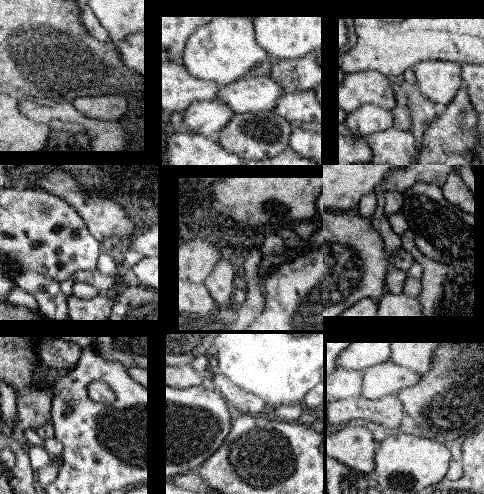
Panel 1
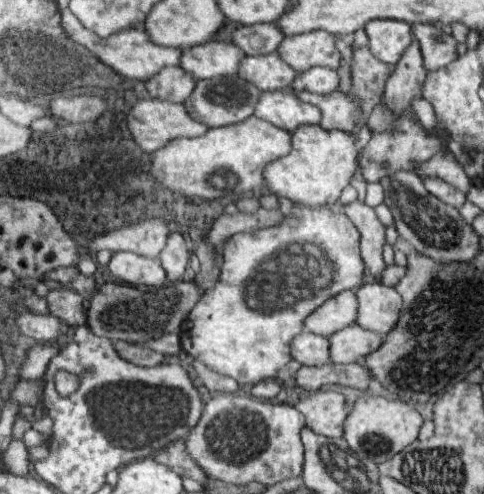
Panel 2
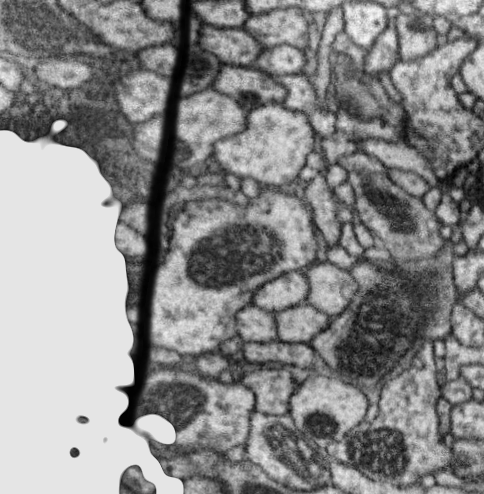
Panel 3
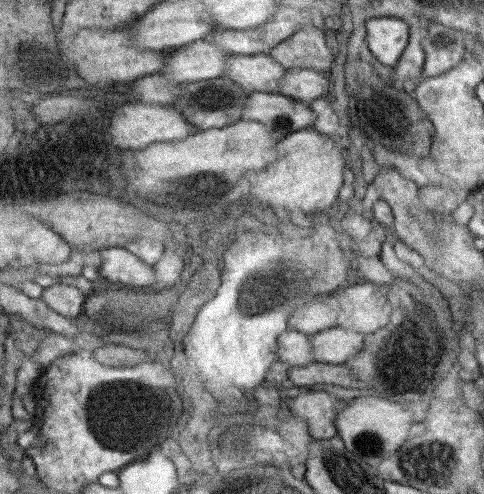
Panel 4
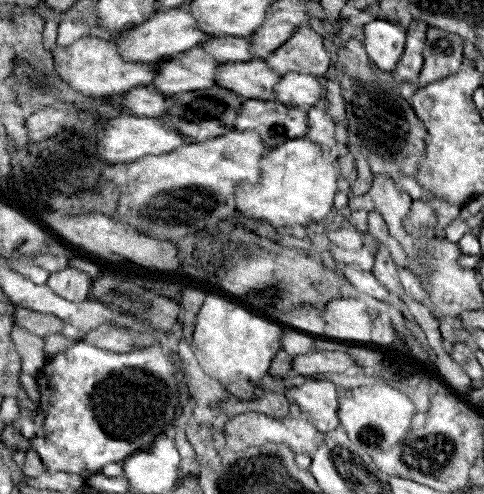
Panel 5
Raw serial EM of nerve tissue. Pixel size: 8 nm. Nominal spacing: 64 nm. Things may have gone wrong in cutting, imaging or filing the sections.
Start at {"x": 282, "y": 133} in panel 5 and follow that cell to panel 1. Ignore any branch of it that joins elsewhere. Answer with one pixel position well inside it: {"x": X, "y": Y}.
{"x": 343, "y": 150}

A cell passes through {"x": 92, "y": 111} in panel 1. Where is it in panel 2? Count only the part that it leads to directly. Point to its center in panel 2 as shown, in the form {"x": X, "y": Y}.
{"x": 74, "y": 109}

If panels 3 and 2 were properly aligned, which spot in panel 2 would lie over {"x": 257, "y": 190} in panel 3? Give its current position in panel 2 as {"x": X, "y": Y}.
{"x": 301, "y": 215}

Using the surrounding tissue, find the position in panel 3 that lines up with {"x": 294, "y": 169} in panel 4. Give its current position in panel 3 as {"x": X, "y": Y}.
{"x": 254, "y": 143}

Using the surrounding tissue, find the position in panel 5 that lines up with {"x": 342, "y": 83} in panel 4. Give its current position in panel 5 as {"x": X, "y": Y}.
{"x": 340, "y": 88}

